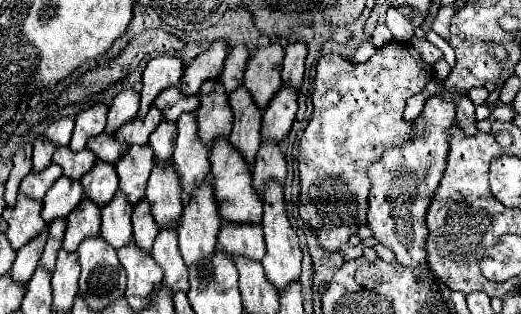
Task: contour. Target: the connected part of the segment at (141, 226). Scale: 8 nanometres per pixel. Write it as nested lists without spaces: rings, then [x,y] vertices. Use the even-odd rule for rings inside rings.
[[[147,198],[139,200],[139,204],[135,204],[131,218],[133,218],[133,240],[135,240],[135,244],[141,250],[149,252],[153,248],[155,236],[159,234],[159,224],[151,216],[151,204]]]

